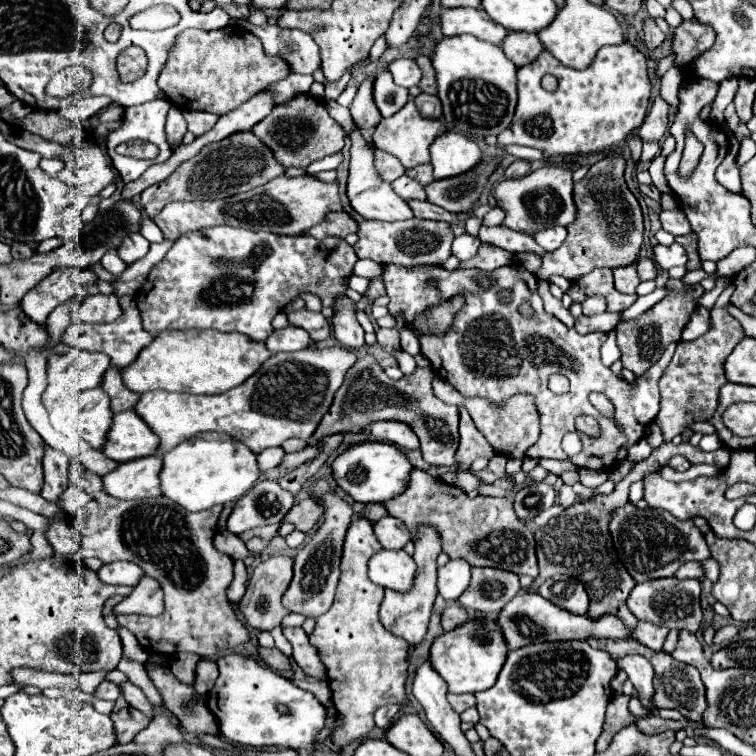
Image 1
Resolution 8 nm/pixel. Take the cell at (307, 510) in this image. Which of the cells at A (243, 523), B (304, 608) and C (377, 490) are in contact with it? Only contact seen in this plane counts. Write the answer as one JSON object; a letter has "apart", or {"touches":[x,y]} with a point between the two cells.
{"A":{"touches":[288,511]},"B":{"touches":[321,504]},"C":"apart"}

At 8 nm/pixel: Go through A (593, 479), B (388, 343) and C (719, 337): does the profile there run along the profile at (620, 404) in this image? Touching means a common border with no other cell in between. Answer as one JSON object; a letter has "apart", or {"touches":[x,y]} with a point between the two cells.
{"A":{"touches":[590,469]},"B":{"touches":[403,319]},"C":{"touches":[658,381]}}

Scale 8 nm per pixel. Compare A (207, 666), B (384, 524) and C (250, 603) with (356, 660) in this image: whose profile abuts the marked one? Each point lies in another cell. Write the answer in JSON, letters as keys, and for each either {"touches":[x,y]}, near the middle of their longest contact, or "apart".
{"A":"apart","B":{"touches":[376,538]},"C":"apart"}

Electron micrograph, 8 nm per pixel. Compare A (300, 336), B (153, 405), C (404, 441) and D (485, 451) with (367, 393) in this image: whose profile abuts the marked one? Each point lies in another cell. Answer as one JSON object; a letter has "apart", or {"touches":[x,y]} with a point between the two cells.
{"A":"apart","B":{"touches":[332,400]},"C":{"touches":[397,420]},"D":{"touches":[459,438]}}

